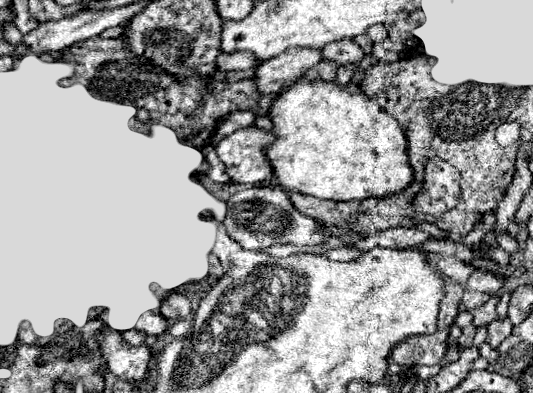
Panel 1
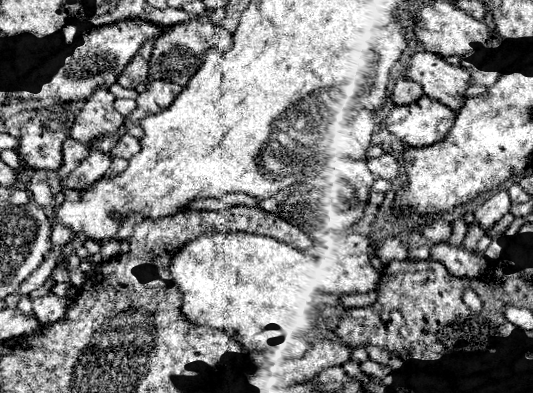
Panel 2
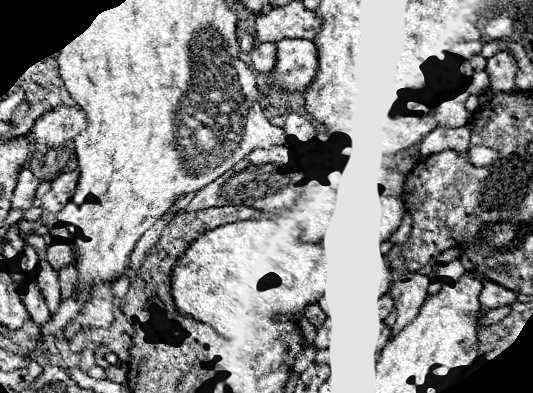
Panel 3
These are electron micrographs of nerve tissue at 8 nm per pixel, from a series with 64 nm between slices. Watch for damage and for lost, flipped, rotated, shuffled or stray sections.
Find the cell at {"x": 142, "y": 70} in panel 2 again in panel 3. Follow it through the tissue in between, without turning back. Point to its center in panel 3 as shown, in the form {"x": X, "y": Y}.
{"x": 22, "y": 198}

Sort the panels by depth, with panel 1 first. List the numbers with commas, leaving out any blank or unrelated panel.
1, 3, 2

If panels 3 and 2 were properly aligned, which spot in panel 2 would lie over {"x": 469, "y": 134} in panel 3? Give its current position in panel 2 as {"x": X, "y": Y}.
{"x": 469, "y": 268}

